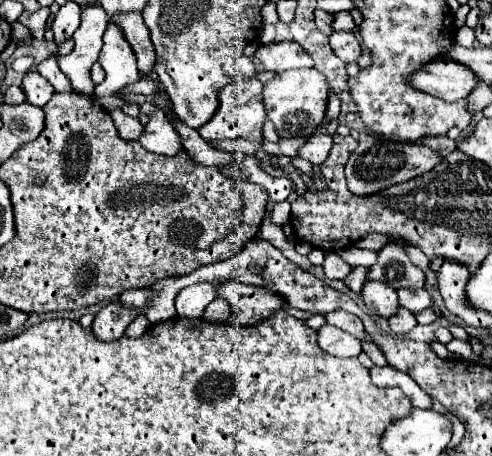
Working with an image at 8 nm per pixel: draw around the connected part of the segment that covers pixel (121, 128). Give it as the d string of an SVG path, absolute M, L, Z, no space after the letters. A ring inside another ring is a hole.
M112 109L110 117L112 117L112 121L114 121L114 125L116 125L116 129L118 129L118 133L120 133L122 139L134 141L142 133L142 123L138 119L128 117L122 109Z

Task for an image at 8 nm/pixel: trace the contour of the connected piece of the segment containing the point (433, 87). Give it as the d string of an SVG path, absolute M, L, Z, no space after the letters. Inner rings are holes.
M438 57L414 73L412 83L416 89L444 101L466 99L474 91L476 75L466 65L450 57Z

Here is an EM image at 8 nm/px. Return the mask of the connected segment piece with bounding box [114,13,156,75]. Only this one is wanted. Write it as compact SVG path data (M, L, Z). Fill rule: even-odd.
M122 13L122 15L116 15L114 21L122 27L124 37L132 45L136 59L138 59L138 69L146 75L154 73L156 53L154 53L154 45L150 41L150 33L142 21L142 15L140 13Z

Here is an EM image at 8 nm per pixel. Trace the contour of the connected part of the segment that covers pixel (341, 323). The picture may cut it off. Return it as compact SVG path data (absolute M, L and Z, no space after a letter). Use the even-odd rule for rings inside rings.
M334 311L334 313L328 313L326 315L326 321L334 327L340 327L344 331L348 331L350 335L362 339L364 337L364 325L358 317L354 317L352 313L346 313L346 311Z

